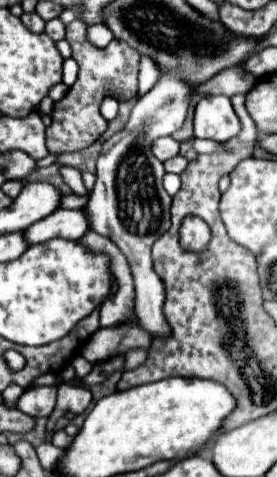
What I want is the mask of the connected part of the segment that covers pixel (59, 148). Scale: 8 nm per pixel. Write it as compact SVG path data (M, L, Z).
M73 20L66 26L66 40L71 44L73 58L79 64L79 78L69 88L65 98L55 102L55 110L51 116L53 122L47 128L47 148L51 154L77 152L89 148L107 130L107 122L99 112L103 98L111 96L119 102L137 98L139 52L121 40L113 40L105 48L97 48L87 40L85 32L87 26L83 26L79 20Z

